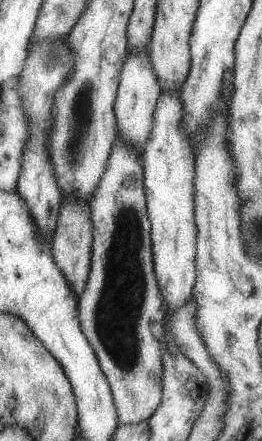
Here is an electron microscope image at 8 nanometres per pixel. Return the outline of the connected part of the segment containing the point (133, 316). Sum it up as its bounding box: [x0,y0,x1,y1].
[78,131,168,425]

